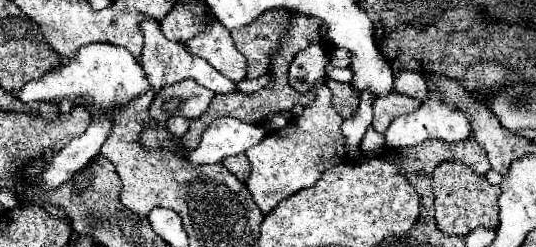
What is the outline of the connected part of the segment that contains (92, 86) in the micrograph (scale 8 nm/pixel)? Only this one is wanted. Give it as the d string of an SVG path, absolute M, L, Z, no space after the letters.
M93 43L77 51L75 59L65 59L69 63L63 63L55 71L45 73L39 81L27 83L19 99L23 103L31 101L47 101L47 103L61 103L63 99L71 103L87 103L87 111L91 113L91 123L87 131L73 139L69 145L63 147L49 165L49 169L41 175L43 189L55 189L63 185L75 171L79 171L85 163L89 163L95 155L99 155L101 145L105 143L107 135L113 131L113 113L125 105L129 105L133 99L143 95L149 89L147 77L143 75L143 69L139 67L139 61L123 47L109 45L109 43Z

